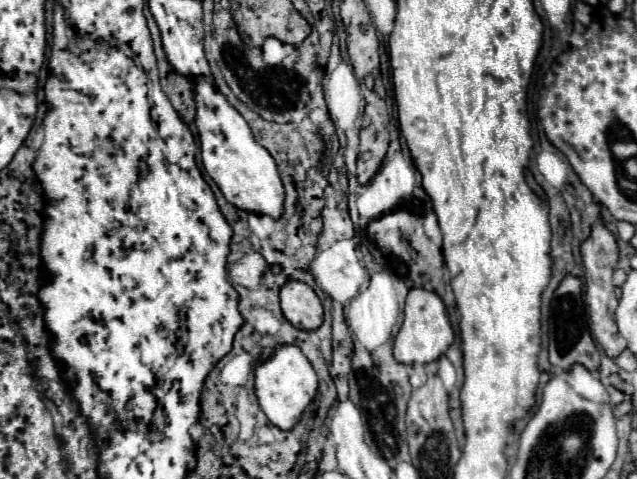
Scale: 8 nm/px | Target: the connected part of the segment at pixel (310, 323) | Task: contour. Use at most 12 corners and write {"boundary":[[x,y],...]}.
{"boundary":[[302,281],[280,289],[284,317],[298,329],[322,323],[322,303]]}

